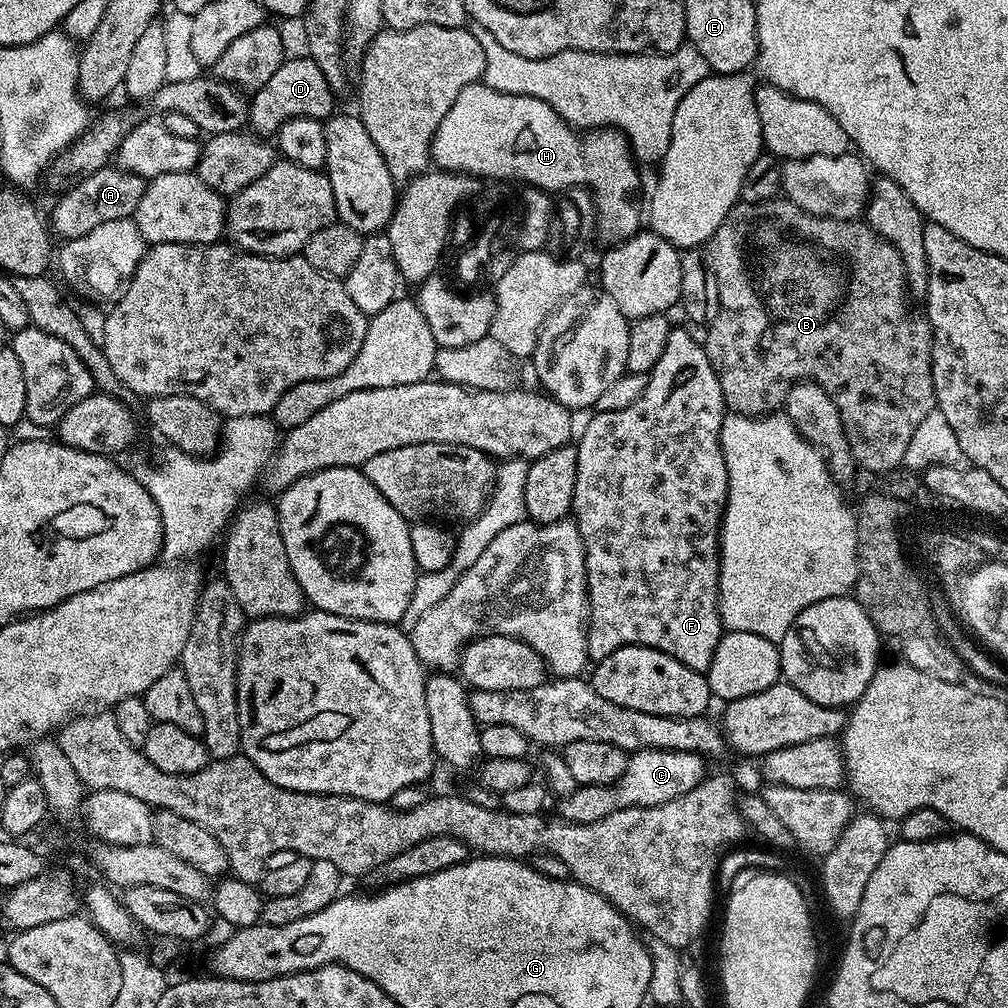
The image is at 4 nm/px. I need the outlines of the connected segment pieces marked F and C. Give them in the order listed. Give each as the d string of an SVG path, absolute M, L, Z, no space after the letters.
M680 326L673 327L670 338L666 342L666 350L662 353L662 358L658 358L658 366L654 366L652 372L647 373L648 381L646 382L646 390L642 390L640 397L634 402L630 402L630 406L626 406L626 410L610 410L609 412L596 412L593 420L584 428L580 440L576 444L576 453L578 454L578 478L574 482L574 498L572 499L571 519L578 526L578 534L584 543L584 561L586 562L586 582L588 583L588 658L589 661L595 662L606 658L610 654L614 654L614 650L625 648L631 644L637 644L643 648L653 648L662 654L670 654L670 658L674 658L678 662L682 662L686 666L690 666L690 670L695 672L707 673L710 662L714 662L714 650L718 650L718 642L720 637L724 635L726 629L720 623L720 524L724 521L724 507L728 501L728 475L726 474L726 458L722 454L722 446L720 445L720 435L722 434L722 426L724 425L724 417L726 415L726 405L724 403L724 395L722 394L722 386L718 386L718 374L714 374L714 366L710 366L710 358L706 354L703 343L699 339L696 340Z
M644 748L629 755L624 773L613 784L585 784L559 801L559 819L572 824L598 822L623 808L649 808L670 802L698 786L705 779L705 757L698 752L675 752Z

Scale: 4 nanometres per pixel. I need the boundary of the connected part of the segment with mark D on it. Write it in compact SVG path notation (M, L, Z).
M301 54L293 60L292 57L285 59L284 63L278 66L278 70L274 70L266 86L257 88L251 93L248 124L255 135L272 138L290 118L305 116L321 122L329 119L337 111L336 100L337 93L333 92L330 82L326 82L326 74L318 70L318 62L314 62L307 54Z

